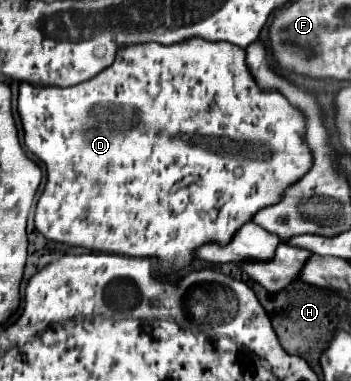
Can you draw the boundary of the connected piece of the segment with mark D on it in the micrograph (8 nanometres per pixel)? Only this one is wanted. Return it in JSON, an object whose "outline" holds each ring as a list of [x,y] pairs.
{"outline":[[[186,39],[184,43],[174,43],[174,45],[160,45],[160,43],[138,43],[138,45],[126,45],[126,47],[120,47],[118,49],[118,55],[114,59],[114,63],[110,67],[106,67],[106,71],[100,71],[94,79],[86,81],[86,83],[78,83],[74,87],[34,87],[32,83],[22,83],[20,85],[20,95],[18,95],[18,113],[20,113],[20,121],[22,121],[22,129],[24,129],[24,143],[26,147],[30,149],[30,153],[34,153],[44,165],[46,165],[46,185],[44,185],[44,191],[36,203],[36,215],[34,215],[34,225],[36,229],[50,241],[56,241],[56,243],[66,243],[66,245],[78,245],[78,247],[88,247],[92,251],[102,251],[102,253],[116,253],[116,255],[124,255],[124,257],[140,257],[140,259],[146,259],[146,257],[154,257],[158,259],[158,265],[156,265],[156,271],[160,275],[170,275],[170,273],[178,273],[180,269],[188,267],[194,259],[196,259],[196,249],[206,245],[206,243],[216,243],[216,245],[226,245],[230,243],[230,239],[236,235],[238,227],[242,227],[242,223],[248,223],[252,221],[252,217],[262,211],[264,207],[270,207],[274,203],[278,203],[282,199],[282,195],[286,193],[286,189],[290,185],[296,183],[296,179],[302,179],[302,175],[306,175],[306,169],[310,171],[312,167],[312,151],[308,149],[308,143],[306,143],[306,119],[302,115],[302,111],[298,107],[292,107],[292,103],[278,91],[266,91],[266,89],[260,89],[258,83],[254,81],[252,73],[248,71],[248,65],[246,65],[246,51],[236,47],[236,45],[230,45],[230,43],[210,43],[210,41],[204,41],[204,39]]]}

